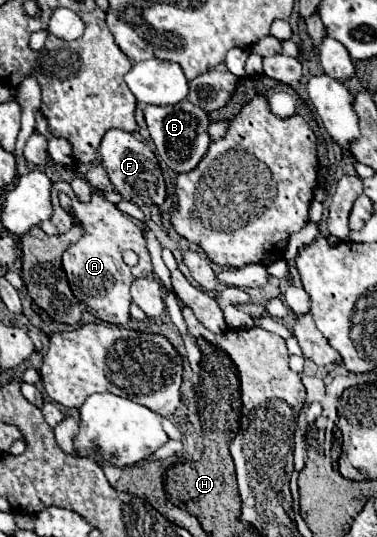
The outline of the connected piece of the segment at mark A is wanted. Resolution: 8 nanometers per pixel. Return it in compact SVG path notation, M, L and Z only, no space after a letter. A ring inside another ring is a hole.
M56 181L52 185L52 205L54 205L52 219L40 225L40 229L46 235L62 235L74 225L74 221L78 221L86 231L82 235L82 239L78 239L78 243L70 245L62 255L62 267L66 271L72 293L76 295L78 301L82 301L90 309L90 313L96 319L102 319L102 321L114 323L114 325L124 325L130 319L130 313L128 313L128 307L130 307L130 283L136 277L152 275L152 261L150 261L150 255L146 251L146 241L144 241L142 229L138 225L134 225L134 221L128 215L124 215L114 203L110 203L98 191L94 191L90 203L80 203L78 197L74 195L70 183L66 183L66 181ZM58 193L70 195L74 215L68 215L60 207ZM124 249L134 249L140 255L138 265L128 267L122 261L122 251Z

